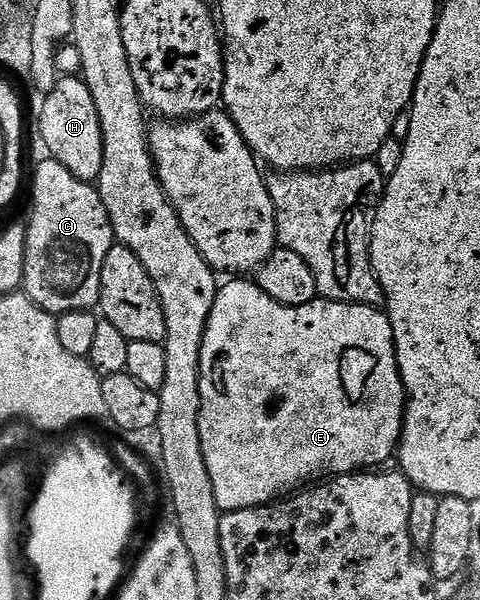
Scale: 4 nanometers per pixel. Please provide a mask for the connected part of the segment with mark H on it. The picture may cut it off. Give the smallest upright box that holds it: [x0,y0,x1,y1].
[41,77,103,183]

